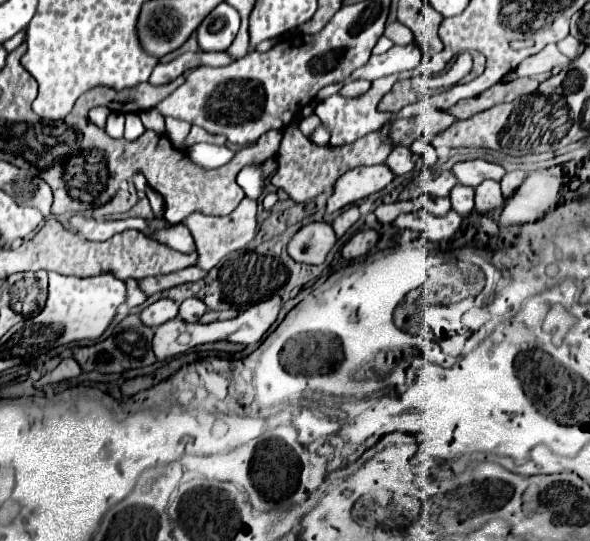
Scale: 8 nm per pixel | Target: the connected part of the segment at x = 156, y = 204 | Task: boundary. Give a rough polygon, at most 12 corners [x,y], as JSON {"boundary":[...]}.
{"boundary":[[147,187],[147,197],[155,219],[163,219],[163,197],[155,189]]}

